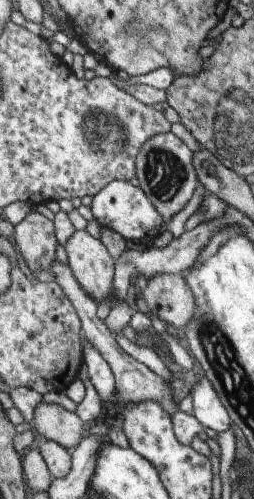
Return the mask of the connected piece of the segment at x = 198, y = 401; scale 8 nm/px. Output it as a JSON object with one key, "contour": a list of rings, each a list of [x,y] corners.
{"contour":[[[203,377],[191,389],[195,420],[217,433],[226,431],[232,422],[209,379]]]}

